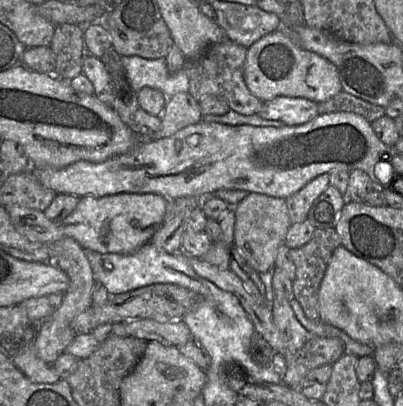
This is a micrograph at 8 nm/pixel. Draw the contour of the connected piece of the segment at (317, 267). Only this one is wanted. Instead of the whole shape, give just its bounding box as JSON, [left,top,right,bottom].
[289,228,341,321]

